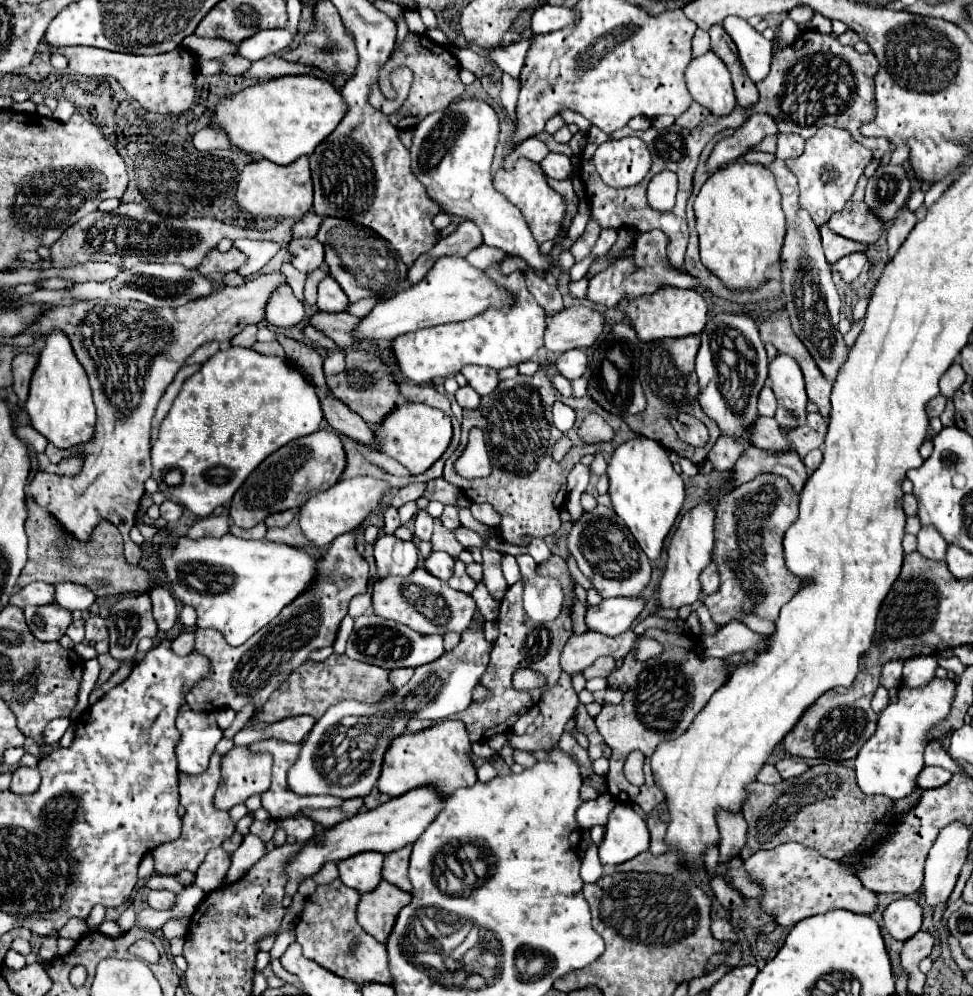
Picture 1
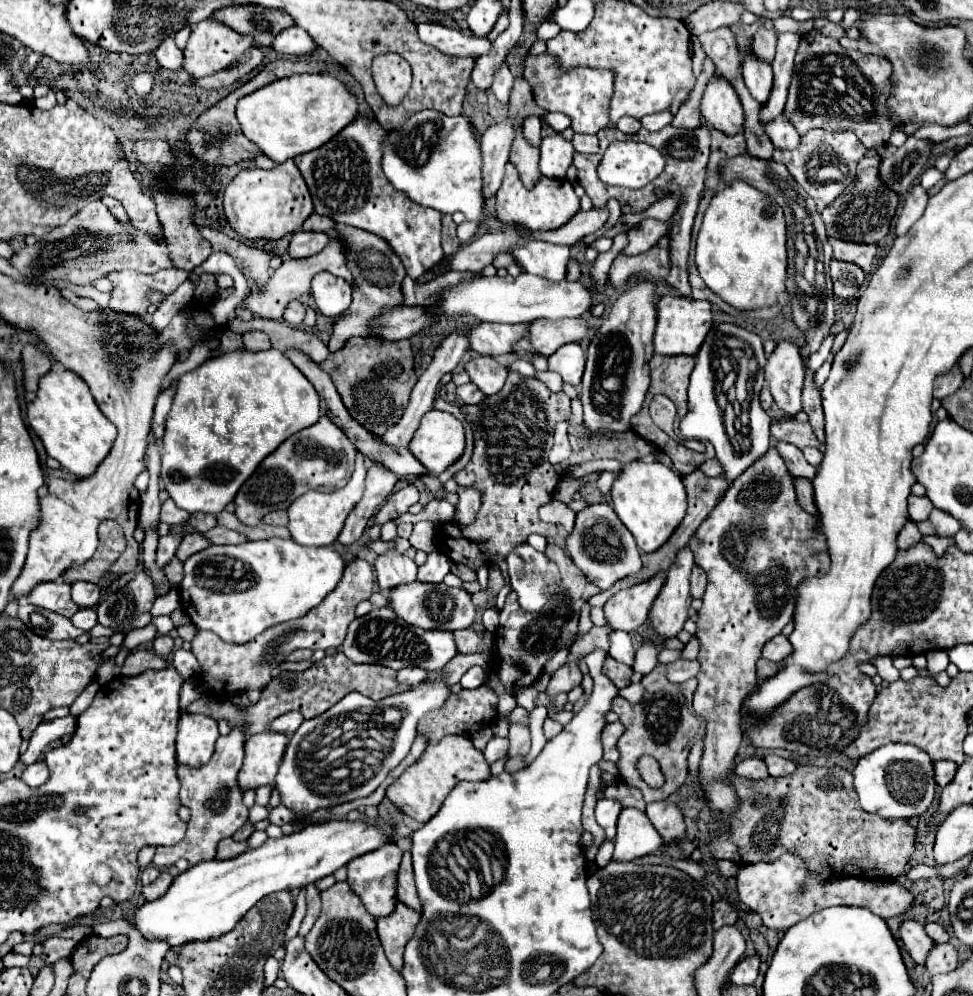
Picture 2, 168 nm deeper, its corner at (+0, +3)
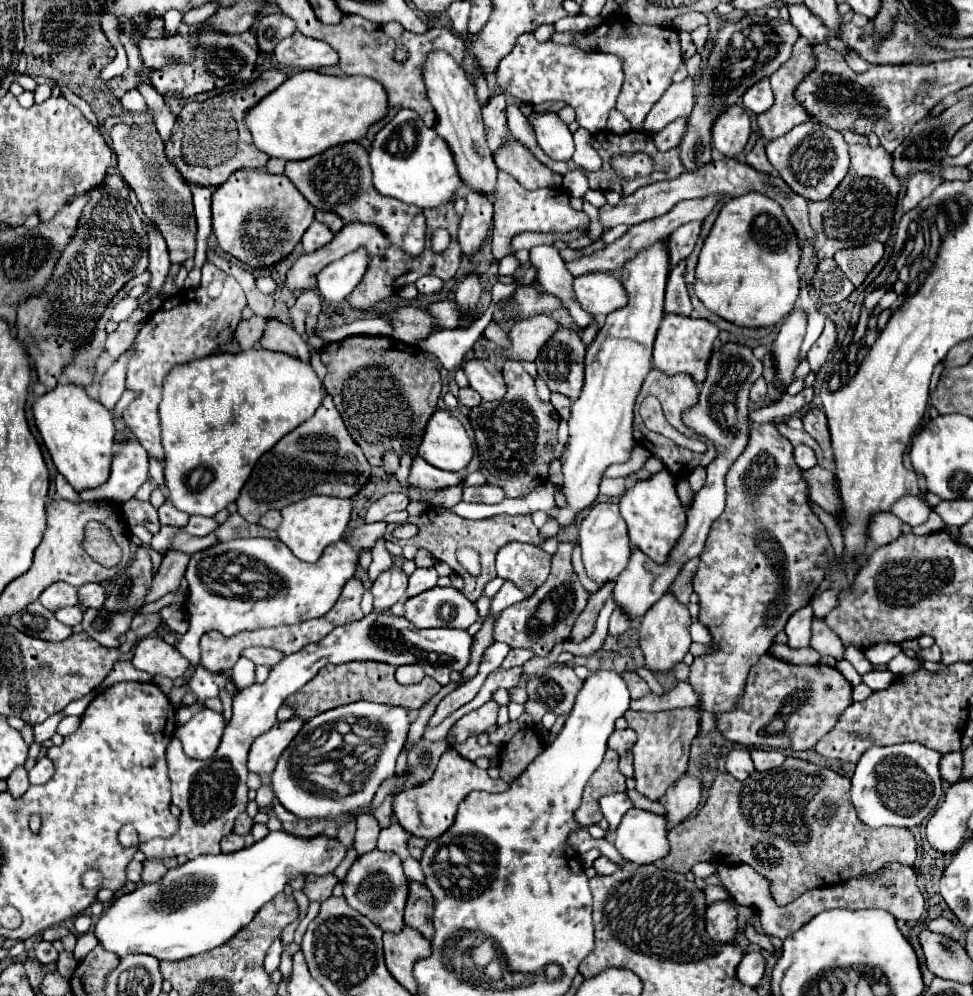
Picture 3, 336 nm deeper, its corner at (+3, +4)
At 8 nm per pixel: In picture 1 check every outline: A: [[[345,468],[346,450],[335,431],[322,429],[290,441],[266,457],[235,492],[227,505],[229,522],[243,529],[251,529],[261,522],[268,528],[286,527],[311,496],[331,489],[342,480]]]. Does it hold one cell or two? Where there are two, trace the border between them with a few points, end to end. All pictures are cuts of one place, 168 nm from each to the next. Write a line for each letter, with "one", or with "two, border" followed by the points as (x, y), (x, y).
A: two, border (296, 511), (289, 508), (279, 512), (272, 512), (264, 521)

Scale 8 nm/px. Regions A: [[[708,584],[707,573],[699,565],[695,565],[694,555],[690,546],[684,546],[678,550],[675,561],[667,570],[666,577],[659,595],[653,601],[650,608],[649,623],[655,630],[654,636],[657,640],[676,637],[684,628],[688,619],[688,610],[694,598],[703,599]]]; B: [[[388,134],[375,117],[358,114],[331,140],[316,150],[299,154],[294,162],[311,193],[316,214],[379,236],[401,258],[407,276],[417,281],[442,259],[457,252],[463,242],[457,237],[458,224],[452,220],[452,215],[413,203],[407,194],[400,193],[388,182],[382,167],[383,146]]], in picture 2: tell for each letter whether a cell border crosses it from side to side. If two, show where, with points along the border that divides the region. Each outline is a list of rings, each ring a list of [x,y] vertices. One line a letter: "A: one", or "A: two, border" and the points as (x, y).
A: two, border (695, 565), (691, 569), (689, 578), (690, 594), (693, 598)
B: two, border (442, 214), (441, 247), (445, 257)

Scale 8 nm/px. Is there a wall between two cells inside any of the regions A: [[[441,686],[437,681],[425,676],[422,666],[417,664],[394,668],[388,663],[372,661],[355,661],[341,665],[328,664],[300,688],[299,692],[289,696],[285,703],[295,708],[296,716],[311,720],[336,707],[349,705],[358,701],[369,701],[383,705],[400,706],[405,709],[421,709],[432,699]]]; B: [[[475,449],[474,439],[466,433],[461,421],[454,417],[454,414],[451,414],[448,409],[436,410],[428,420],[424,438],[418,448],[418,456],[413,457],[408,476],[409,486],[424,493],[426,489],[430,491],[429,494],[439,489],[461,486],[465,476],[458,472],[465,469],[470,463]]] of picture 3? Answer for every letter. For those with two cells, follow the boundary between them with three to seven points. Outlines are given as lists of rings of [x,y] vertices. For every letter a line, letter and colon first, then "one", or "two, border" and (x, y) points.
A: two, border (396, 668), (394, 677), (402, 684), (419, 682), (425, 676)
B: two, border (418, 456), (421, 456), (438, 468), (457, 472)

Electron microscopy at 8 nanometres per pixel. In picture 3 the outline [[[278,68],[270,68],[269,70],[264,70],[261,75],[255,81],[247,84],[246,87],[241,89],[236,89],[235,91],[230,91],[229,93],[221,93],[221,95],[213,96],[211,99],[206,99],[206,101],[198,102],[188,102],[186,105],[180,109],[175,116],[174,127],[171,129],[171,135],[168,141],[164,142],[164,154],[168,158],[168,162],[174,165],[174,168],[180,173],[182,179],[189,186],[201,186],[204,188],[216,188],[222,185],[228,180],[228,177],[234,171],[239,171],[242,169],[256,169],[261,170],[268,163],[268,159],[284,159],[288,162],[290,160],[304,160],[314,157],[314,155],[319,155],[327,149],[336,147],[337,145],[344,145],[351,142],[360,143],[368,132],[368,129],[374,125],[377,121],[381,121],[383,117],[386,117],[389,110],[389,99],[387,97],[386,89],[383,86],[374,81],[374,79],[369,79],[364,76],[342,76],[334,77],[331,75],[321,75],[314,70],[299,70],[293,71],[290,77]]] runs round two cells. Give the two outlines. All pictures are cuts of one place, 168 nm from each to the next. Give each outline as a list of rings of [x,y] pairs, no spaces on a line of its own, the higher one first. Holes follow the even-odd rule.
[[[272,67],[264,70],[258,79],[246,87],[218,94],[200,103],[188,102],[180,109],[175,116],[170,138],[164,142],[164,154],[186,184],[213,189],[227,181],[234,171],[261,170],[268,163],[271,157],[254,145],[245,122],[246,113],[261,99],[275,92],[287,79],[286,76],[281,69]]]
[[[314,70],[293,71],[275,92],[270,93],[246,113],[245,122],[252,135],[254,145],[268,157],[276,159],[304,160],[319,155],[327,149],[351,142],[360,143],[368,129],[377,121],[386,117],[389,110],[389,99],[383,86],[364,76],[321,75]]]

